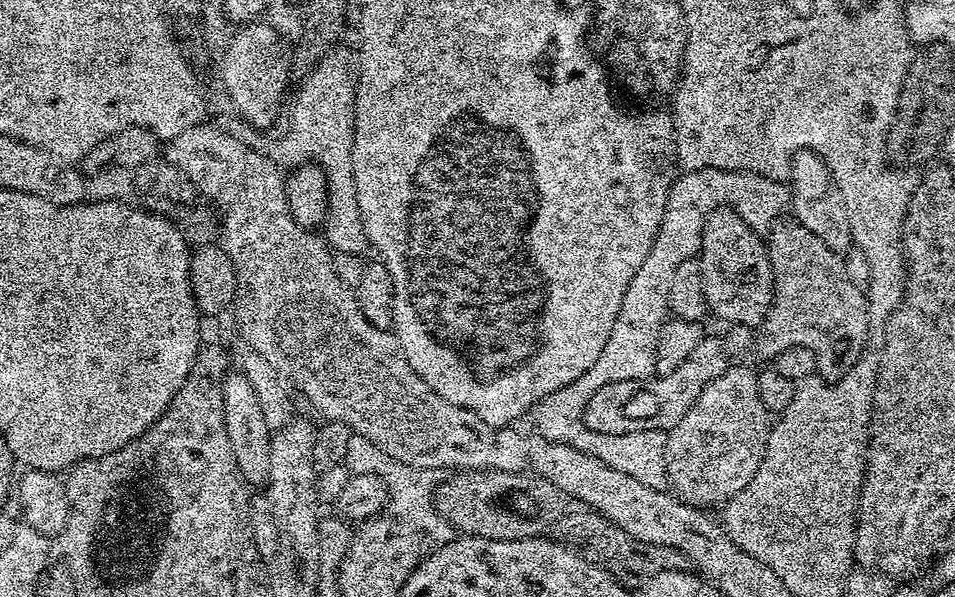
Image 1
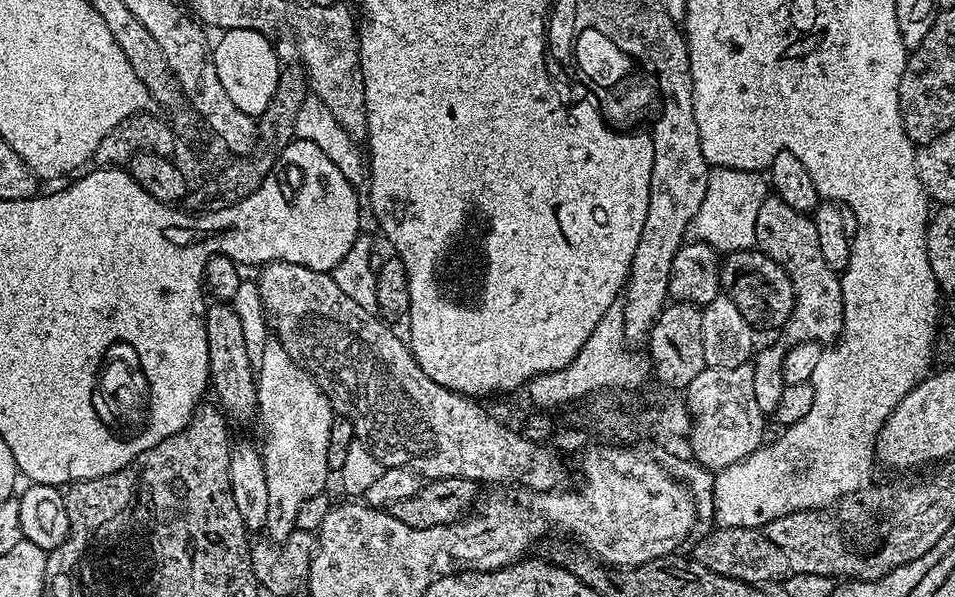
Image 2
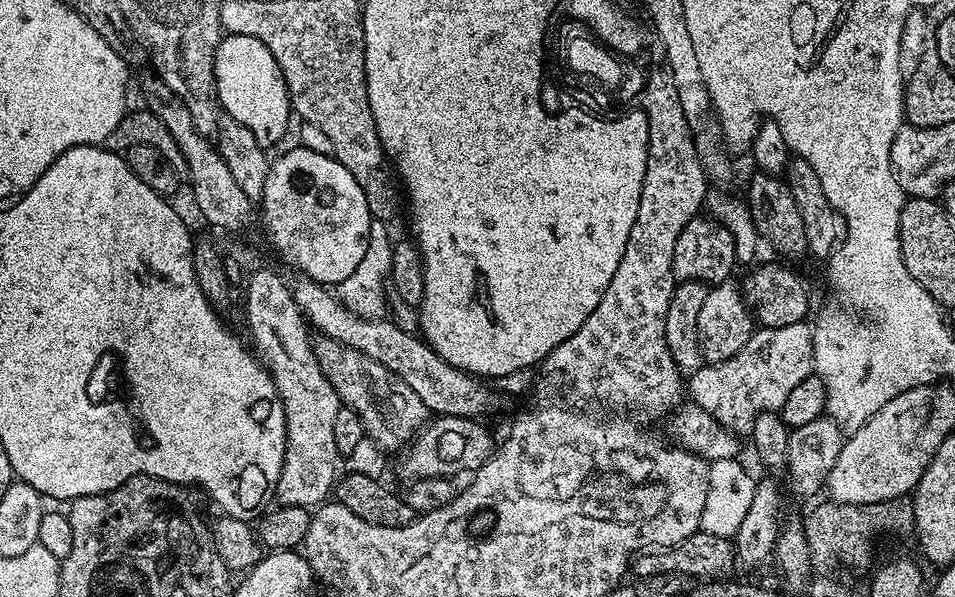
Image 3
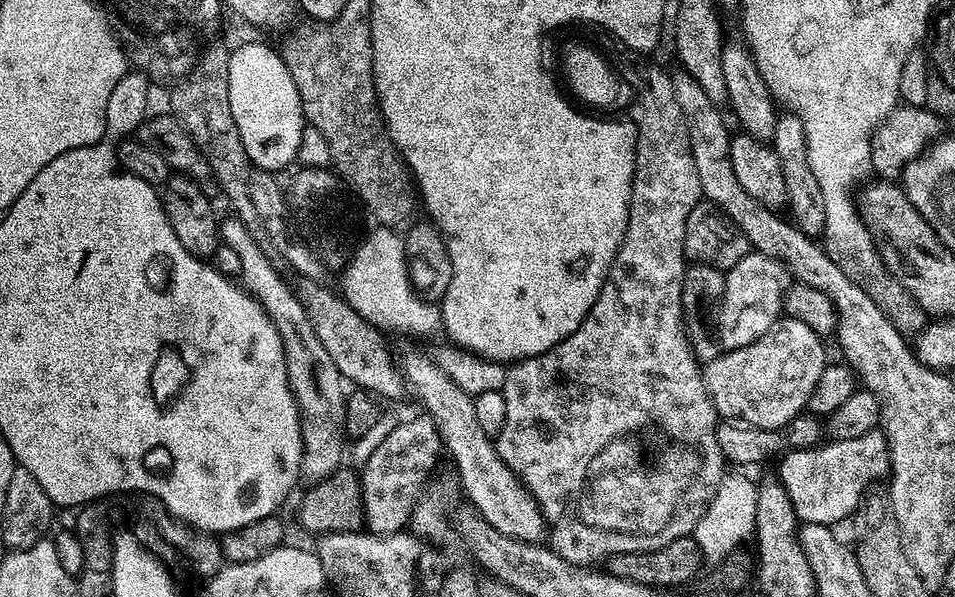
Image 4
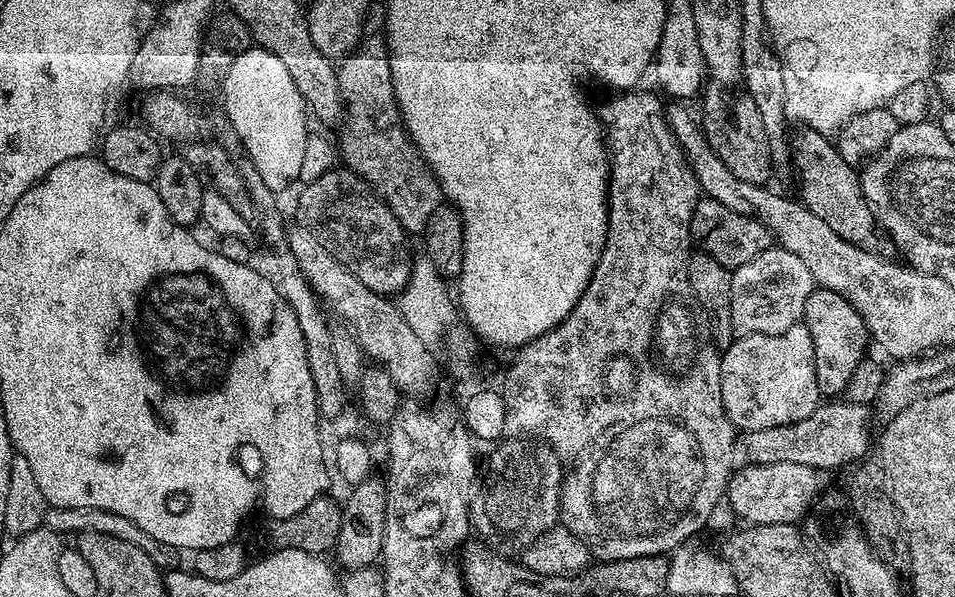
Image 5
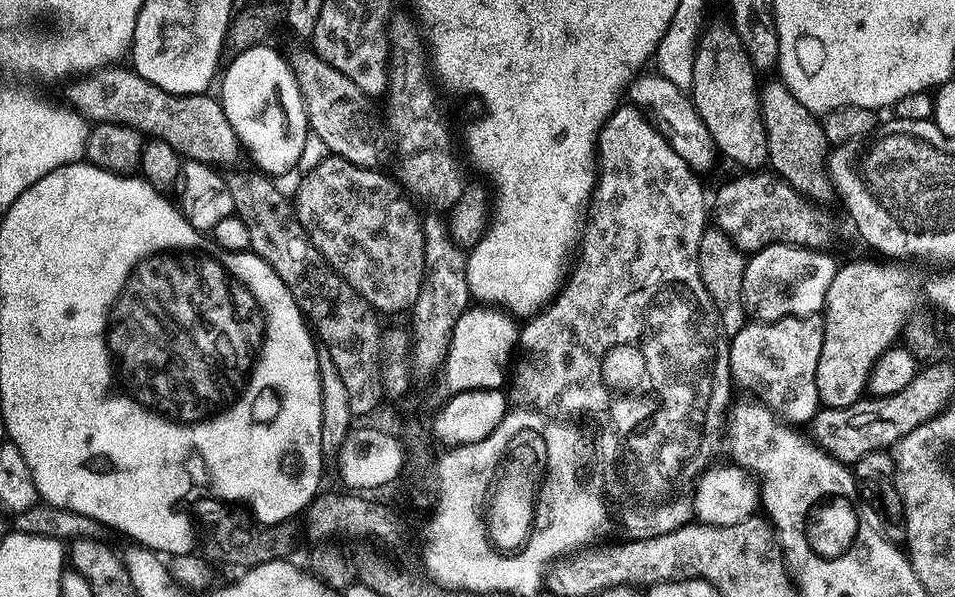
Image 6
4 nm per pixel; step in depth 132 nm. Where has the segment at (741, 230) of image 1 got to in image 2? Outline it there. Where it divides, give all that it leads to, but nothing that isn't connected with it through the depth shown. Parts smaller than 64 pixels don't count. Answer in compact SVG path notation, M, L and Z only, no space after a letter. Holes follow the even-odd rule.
M759 250L727 253L720 265L720 286L723 295L732 300L739 313L754 330L783 329L794 310L796 295L786 270Z

